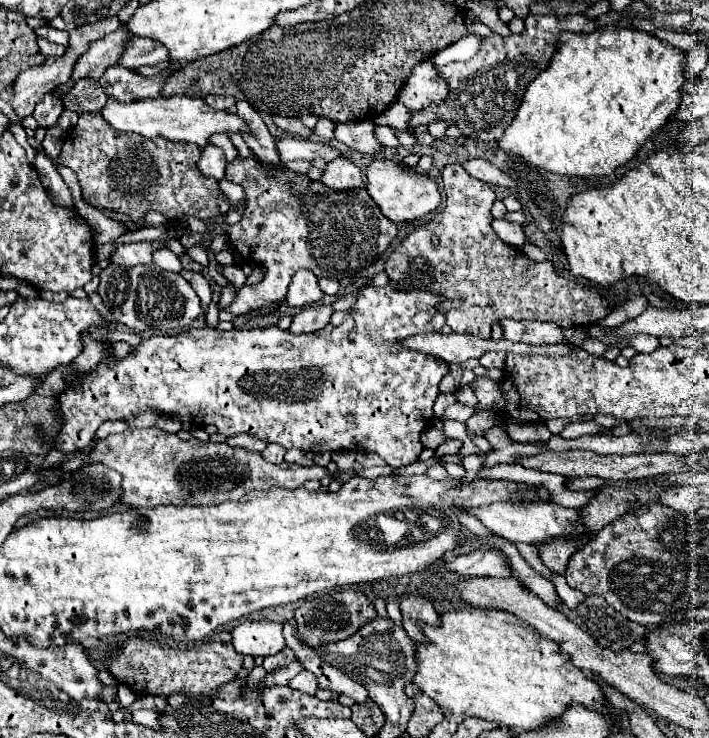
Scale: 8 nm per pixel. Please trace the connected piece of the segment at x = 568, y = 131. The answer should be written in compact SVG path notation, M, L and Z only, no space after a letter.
M614 26L596 28L594 32L590 32L586 36L574 36L574 32L562 32L562 36L558 36L558 42L556 42L554 60L550 60L546 70L542 70L538 74L538 78L532 80L530 86L526 88L526 94L524 94L522 104L518 108L518 114L512 120L512 124L506 128L506 132L500 140L500 148L514 152L514 154L520 154L526 162L536 164L536 166L544 166L544 170L550 170L556 174L566 174L566 176L604 176L604 174L610 174L610 172L614 172L614 168L632 160L632 156L638 152L638 148L644 144L644 140L654 130L658 130L678 110L678 106L682 102L682 86L684 84L686 84L686 52L656 38L654 34L638 32L634 28L614 28Z

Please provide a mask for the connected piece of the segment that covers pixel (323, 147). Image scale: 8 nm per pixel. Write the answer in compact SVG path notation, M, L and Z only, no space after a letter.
M276 138L276 148L278 156L282 156L282 162L290 160L314 160L314 158L324 158L326 162L334 160L340 156L340 152L334 146L328 146L324 142L314 142L314 140L302 140L302 138Z

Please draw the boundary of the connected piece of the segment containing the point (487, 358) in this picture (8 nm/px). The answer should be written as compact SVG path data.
M486 352L482 358L480 358L480 364L484 368L504 368L504 360L506 360L506 354L504 352Z

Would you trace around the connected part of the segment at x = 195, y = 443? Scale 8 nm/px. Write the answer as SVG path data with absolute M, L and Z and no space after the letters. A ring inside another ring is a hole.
M160 428L126 430L106 440L98 440L90 456L92 464L104 464L122 474L124 504L134 508L154 508L162 504L172 506L198 506L218 504L222 500L238 500L250 490L268 490L272 486L284 486L294 490L304 486L306 480L322 480L328 472L322 466L296 466L296 464L268 464L258 452L246 452L242 448L230 448L228 444L200 442L196 438L180 440L176 434L162 432Z

